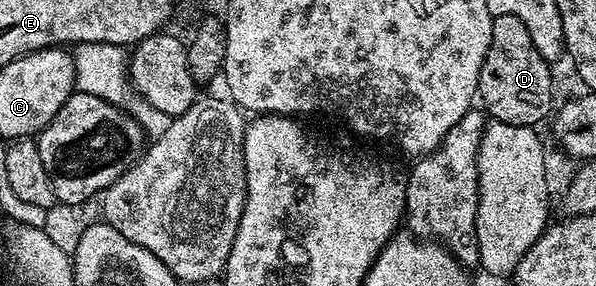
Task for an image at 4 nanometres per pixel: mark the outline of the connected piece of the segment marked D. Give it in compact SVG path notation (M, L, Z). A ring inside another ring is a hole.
M496 16L492 22L492 42L478 75L477 99L489 119L534 128L546 115L549 117L555 107L554 76L550 68L551 61L540 58L540 50L536 50L528 35L528 26L524 26L518 16Z

